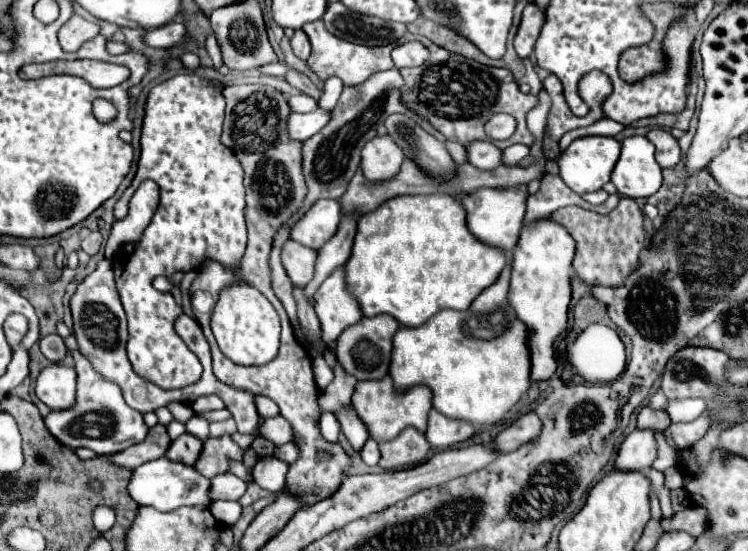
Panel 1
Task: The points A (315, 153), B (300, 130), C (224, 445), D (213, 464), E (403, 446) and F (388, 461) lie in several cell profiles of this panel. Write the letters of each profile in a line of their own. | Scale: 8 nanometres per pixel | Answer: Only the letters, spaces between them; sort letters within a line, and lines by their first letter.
A
B
C D
E F

